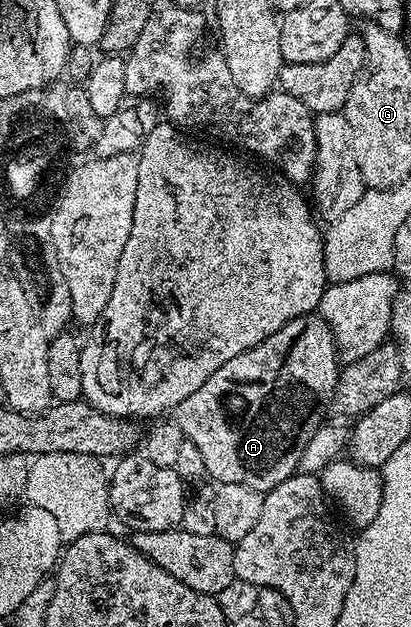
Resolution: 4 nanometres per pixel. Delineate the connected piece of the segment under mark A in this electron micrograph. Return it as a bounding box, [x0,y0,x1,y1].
[171,311,342,494]

